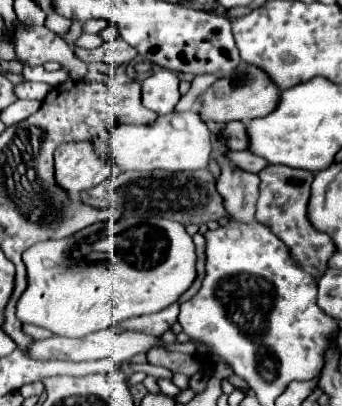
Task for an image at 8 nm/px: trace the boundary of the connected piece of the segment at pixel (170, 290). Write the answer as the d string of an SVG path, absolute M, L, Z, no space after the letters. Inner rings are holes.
M121 217L115 221L115 233L113 233L115 247L111 249L109 259L89 263L83 259L75 259L71 251L65 251L65 247L75 247L81 239L87 239L97 231L101 231L101 227L103 225L99 223L79 231L69 239L35 243L23 253L23 261L27 265L27 277L29 277L29 285L17 303L17 317L23 323L41 325L53 331L55 335L63 335L63 337L85 337L93 331L109 329L129 317L157 313L169 307L171 303L175 303L193 285L197 277L195 243L181 223L163 217L129 217L129 219Z

